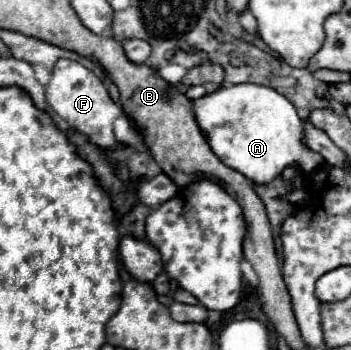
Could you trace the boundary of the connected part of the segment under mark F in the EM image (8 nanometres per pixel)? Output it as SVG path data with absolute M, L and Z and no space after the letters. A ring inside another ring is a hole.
M59 59L59 63L53 67L53 79L45 91L45 99L55 117L59 117L67 129L89 137L99 149L107 151L119 145L113 135L113 121L123 115L123 109L109 97L103 81L83 65L71 59Z

